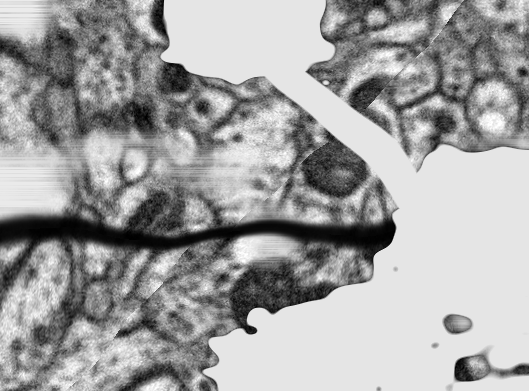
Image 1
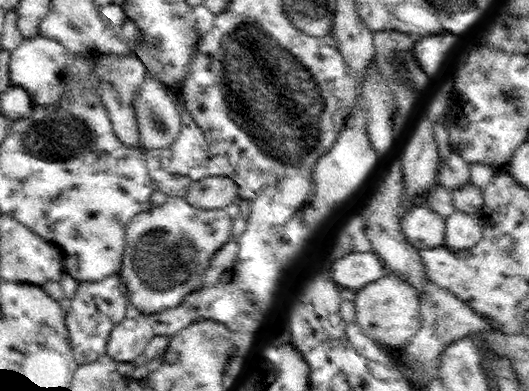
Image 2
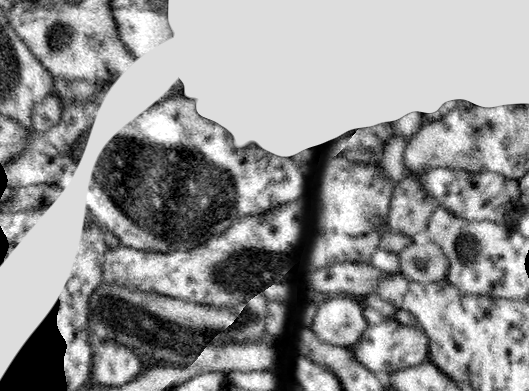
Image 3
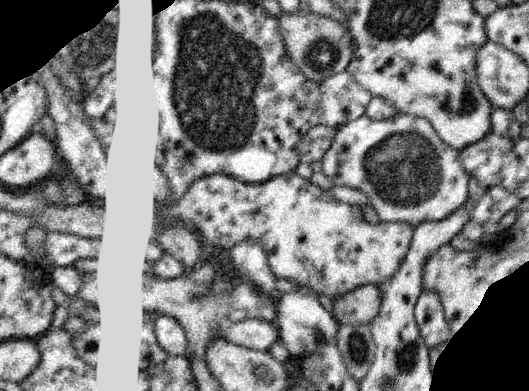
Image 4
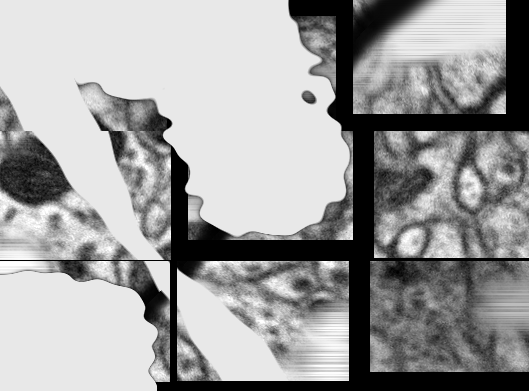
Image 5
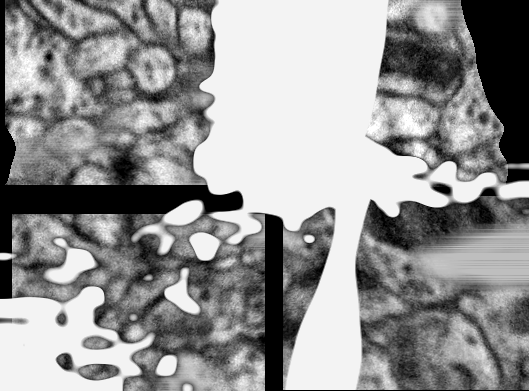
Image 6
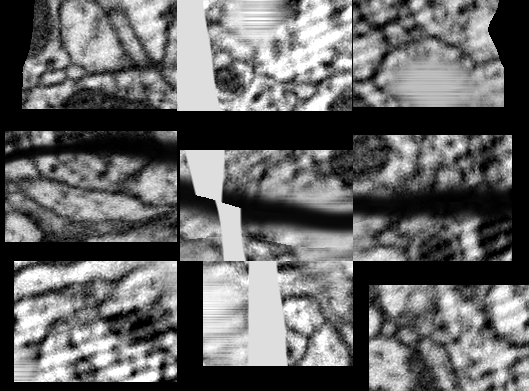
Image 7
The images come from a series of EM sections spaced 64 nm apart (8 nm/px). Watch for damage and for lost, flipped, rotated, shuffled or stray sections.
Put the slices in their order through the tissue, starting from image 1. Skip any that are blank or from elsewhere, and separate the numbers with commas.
1, 5, 4, 7, 2, 3, 6

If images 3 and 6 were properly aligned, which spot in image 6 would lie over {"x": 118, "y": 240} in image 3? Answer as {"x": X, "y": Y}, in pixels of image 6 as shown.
{"x": 432, "y": 143}

